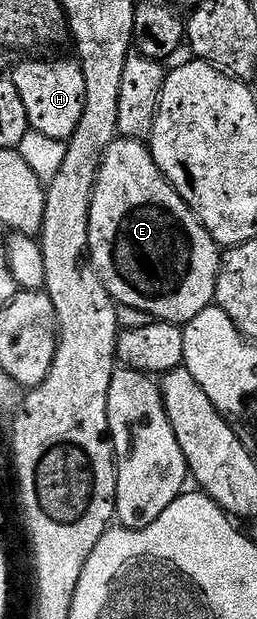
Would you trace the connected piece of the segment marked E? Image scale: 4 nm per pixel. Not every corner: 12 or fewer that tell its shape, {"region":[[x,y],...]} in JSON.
{"region":[[147,142],[104,151],[91,270],[121,308],[183,325],[221,248]]}

